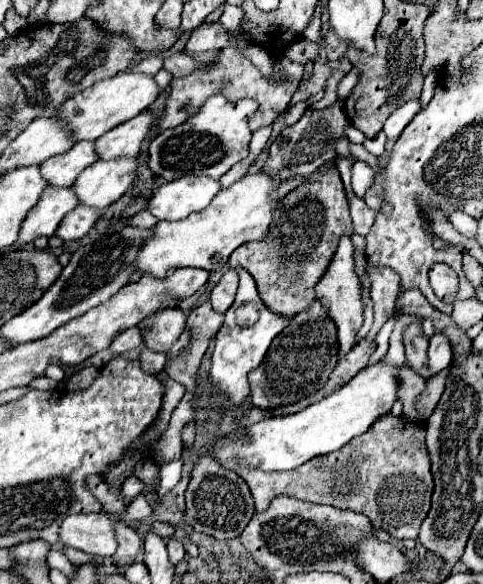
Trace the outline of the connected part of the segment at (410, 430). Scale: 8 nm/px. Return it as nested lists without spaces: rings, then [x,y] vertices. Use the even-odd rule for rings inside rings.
[[[384,415],[360,439],[352,439],[348,447],[310,459],[292,471],[266,473],[240,465],[234,471],[248,483],[258,511],[264,511],[270,499],[282,493],[300,501],[326,503],[362,513],[374,529],[382,529],[394,539],[416,539],[418,527],[430,509],[432,495],[430,459],[424,437],[426,429],[422,423],[408,423],[406,419]]]

